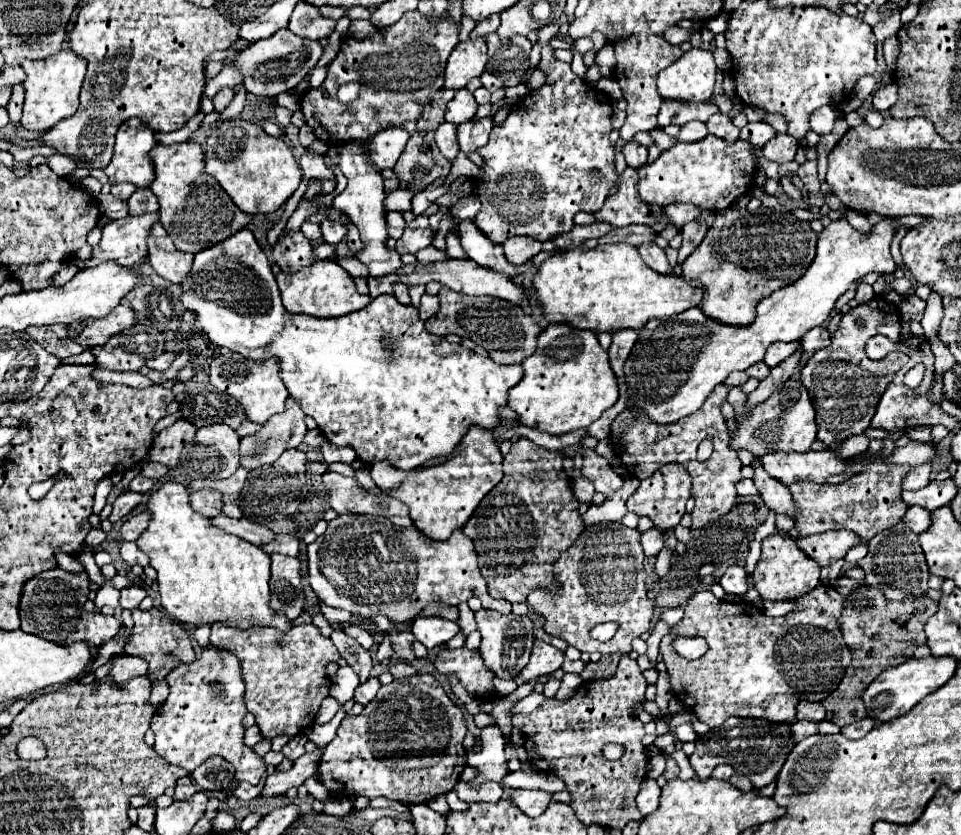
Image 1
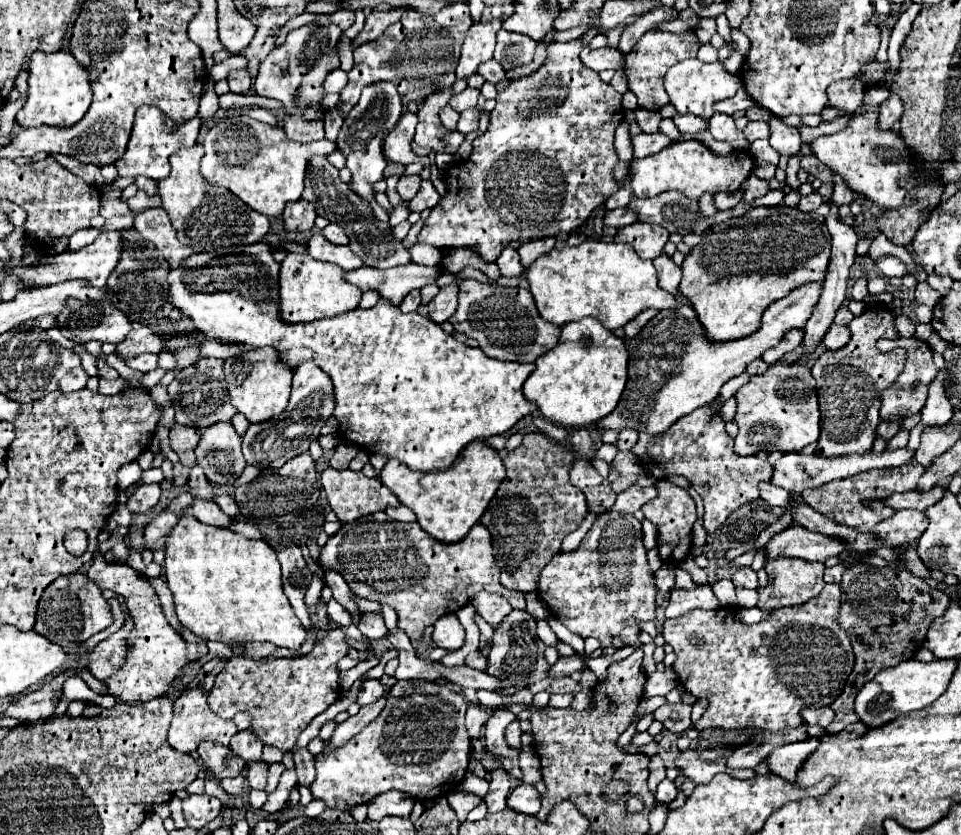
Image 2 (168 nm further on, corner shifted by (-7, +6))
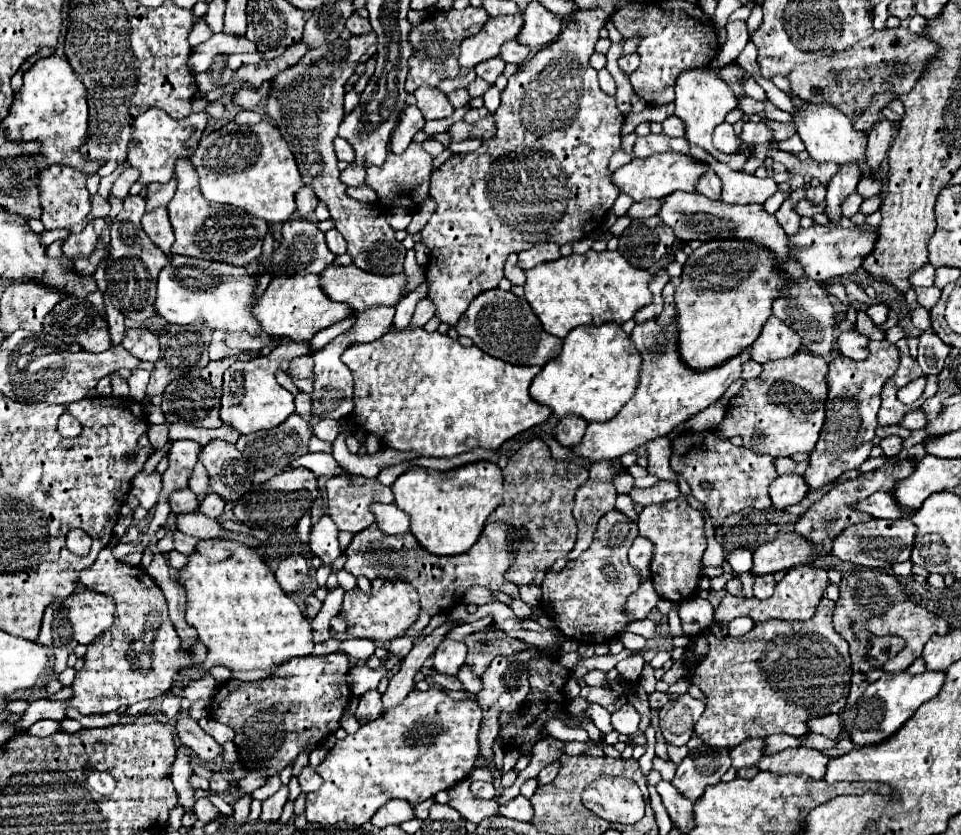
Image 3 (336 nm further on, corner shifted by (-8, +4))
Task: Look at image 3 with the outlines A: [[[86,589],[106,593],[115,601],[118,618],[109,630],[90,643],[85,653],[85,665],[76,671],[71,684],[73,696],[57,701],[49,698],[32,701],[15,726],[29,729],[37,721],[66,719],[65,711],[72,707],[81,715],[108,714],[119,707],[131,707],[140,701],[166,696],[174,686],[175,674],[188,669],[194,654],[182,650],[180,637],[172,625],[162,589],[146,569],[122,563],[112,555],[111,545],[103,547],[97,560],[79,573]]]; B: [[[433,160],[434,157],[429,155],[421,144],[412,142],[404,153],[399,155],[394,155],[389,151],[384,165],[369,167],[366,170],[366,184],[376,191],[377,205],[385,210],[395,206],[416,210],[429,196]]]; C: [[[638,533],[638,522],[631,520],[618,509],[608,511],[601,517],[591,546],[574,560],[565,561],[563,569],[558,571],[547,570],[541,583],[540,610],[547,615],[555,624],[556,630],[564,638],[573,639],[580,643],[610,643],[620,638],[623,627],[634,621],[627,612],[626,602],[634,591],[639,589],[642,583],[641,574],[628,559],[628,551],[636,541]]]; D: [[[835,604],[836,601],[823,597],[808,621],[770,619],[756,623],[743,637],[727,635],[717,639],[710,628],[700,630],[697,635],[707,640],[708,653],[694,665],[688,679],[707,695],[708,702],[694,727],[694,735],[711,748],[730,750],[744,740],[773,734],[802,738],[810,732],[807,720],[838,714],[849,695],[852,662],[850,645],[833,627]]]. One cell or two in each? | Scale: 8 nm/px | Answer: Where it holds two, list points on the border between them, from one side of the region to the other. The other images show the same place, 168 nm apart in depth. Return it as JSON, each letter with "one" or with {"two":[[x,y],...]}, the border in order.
{"A":"one","B":"one","C":"one","D":"one"}

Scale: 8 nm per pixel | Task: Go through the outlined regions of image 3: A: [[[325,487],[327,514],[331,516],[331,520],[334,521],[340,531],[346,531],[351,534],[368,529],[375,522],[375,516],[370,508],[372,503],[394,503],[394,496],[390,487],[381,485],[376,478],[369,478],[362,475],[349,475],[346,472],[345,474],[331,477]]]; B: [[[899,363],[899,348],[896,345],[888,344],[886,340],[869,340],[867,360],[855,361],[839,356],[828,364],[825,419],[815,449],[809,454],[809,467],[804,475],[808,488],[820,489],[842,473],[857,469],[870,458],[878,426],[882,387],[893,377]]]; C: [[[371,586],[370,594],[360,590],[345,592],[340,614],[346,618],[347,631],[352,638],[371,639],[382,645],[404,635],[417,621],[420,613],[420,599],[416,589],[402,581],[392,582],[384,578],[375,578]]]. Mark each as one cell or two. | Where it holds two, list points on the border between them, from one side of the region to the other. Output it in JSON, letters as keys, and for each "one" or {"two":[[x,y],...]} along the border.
{"A":"one","B":"one","C":"one"}

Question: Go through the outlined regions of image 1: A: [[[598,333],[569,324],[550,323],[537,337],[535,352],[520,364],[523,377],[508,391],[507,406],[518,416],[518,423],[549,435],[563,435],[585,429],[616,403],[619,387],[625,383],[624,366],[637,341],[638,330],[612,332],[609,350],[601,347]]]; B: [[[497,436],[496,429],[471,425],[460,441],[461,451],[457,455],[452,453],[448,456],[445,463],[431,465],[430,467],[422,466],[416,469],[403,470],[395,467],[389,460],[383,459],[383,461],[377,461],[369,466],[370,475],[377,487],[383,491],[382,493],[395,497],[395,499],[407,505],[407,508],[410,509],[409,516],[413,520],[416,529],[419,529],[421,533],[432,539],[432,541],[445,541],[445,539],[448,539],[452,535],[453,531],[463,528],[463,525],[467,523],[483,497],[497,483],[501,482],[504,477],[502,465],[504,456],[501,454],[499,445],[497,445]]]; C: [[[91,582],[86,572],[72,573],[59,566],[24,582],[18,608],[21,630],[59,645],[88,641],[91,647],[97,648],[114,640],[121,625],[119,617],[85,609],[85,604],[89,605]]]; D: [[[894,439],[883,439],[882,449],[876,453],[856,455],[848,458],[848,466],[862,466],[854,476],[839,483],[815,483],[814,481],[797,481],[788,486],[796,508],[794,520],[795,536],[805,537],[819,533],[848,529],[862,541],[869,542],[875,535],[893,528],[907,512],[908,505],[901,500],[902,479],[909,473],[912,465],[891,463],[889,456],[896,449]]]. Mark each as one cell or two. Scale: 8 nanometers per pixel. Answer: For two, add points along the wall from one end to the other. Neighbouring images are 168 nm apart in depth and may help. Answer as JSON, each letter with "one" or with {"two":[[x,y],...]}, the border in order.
{"A":{"two":[[608,351],[608,363],[618,384]]},"B":"one","C":"one","D":"one"}

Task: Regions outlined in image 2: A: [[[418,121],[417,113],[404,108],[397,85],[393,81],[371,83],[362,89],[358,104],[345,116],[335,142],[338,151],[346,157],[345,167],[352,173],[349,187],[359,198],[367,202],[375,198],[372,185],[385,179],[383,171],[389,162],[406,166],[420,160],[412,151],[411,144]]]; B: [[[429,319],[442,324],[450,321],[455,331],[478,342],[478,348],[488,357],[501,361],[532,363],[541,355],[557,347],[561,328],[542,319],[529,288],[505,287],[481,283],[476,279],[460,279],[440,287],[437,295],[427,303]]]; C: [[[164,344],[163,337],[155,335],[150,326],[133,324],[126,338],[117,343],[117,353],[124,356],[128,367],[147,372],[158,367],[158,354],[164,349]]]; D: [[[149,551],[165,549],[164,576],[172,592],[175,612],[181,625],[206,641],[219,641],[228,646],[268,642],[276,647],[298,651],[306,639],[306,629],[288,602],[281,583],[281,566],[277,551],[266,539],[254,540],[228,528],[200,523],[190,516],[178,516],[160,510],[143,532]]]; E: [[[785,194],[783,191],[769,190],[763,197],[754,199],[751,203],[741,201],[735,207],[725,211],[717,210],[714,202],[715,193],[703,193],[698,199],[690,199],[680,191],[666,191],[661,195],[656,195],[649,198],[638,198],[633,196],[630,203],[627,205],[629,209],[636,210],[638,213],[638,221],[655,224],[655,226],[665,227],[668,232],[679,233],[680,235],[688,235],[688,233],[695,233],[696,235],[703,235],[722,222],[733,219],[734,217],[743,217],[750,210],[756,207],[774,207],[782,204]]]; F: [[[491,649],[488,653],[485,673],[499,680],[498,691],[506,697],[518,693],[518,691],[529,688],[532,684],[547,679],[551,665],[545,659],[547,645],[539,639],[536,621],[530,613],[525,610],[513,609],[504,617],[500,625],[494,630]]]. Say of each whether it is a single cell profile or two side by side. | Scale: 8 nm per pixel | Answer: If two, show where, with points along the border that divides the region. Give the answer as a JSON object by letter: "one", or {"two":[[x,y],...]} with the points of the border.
{"A":{"two":[[404,108],[397,123],[383,139],[383,155],[389,161]]},"B":{"two":[[459,280],[457,307],[449,317],[449,320]]},"C":{"two":[[157,354],[144,352],[125,360]]},"D":{"two":[[180,516],[167,534],[165,548]]},"E":{"two":[[698,199],[698,207],[704,215],[711,215],[717,210]]},"F":"one"}

